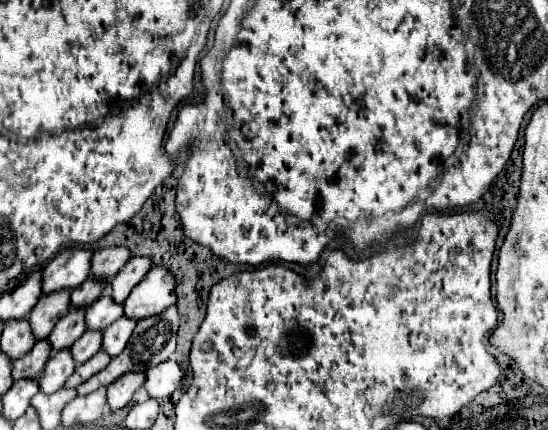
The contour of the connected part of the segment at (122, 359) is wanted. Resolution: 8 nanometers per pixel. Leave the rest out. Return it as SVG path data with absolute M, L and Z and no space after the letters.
M171 305L167 311L159 313L159 315L153 315L151 319L141 319L127 343L127 347L123 349L121 355L113 357L111 363L95 373L91 379L87 379L85 383L81 383L77 387L79 395L89 395L93 393L99 385L111 385L117 377L121 377L123 373L127 371L147 371L147 367L153 367L165 359L169 359L169 355L175 351L175 337L177 337L177 329L179 329L179 313L177 313L177 307Z

